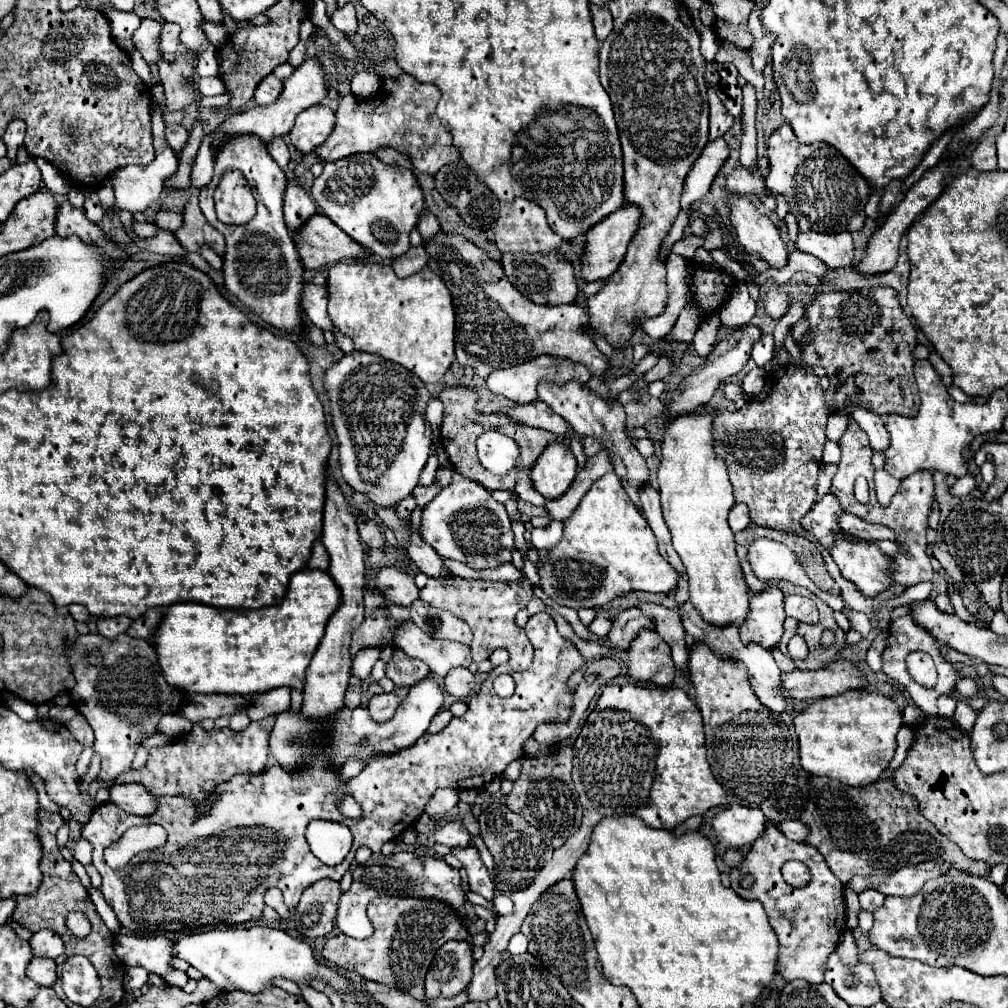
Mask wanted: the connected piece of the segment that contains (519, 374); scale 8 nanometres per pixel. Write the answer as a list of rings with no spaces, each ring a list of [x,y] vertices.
[[[537,357],[537,359],[531,359],[529,363],[491,371],[483,379],[483,385],[495,395],[505,395],[509,401],[529,403],[537,399],[535,389],[541,379],[553,379],[557,383],[565,383],[571,377],[575,377],[581,383],[587,383],[591,379],[589,371],[579,363],[571,365],[563,361],[559,363],[559,369],[557,369],[551,357]]]

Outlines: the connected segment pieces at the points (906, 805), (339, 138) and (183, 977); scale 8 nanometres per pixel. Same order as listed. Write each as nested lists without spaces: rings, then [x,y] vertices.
[[[811,777],[811,793],[807,807],[801,815],[801,821],[811,827],[809,837],[805,843],[811,843],[819,849],[819,853],[825,857],[831,871],[847,883],[853,875],[889,875],[891,871],[897,871],[905,865],[915,865],[923,861],[945,861],[951,865],[951,869],[967,875],[977,877],[989,877],[989,865],[985,861],[973,861],[963,855],[963,851],[951,843],[947,837],[943,837],[923,815],[919,815],[915,807],[915,799],[907,793],[901,793],[895,789],[893,781],[875,781],[865,787],[849,787],[835,779],[827,777]]]
[[[403,75],[389,83],[389,93],[381,93],[377,99],[357,99],[347,95],[337,109],[337,125],[329,139],[315,149],[323,161],[343,159],[353,153],[377,151],[381,147],[393,147],[401,153],[409,153],[419,171],[435,175],[443,165],[459,159],[459,149],[453,145],[451,135],[435,115],[439,91],[433,85],[417,83],[415,77]]]
[[[119,935],[115,937],[115,953],[125,965],[139,965],[149,973],[161,975],[167,985],[185,987],[185,983],[189,981],[187,973],[171,965],[173,943],[165,937]]]

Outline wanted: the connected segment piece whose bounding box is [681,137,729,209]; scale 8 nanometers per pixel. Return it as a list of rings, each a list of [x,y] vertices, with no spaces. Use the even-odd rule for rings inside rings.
[[[721,137],[707,143],[707,147],[703,149],[703,153],[699,155],[699,159],[693,163],[691,171],[685,177],[683,197],[681,197],[683,209],[689,209],[689,205],[693,201],[699,201],[701,197],[707,195],[707,191],[709,191],[715,175],[719,173],[721,165],[725,163],[727,155],[729,155],[727,143]]]

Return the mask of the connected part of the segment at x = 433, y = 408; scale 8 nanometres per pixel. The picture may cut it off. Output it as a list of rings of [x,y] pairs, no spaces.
[[[433,398],[425,409],[425,418],[431,425],[434,435],[440,435],[443,411],[443,404],[438,398]]]

